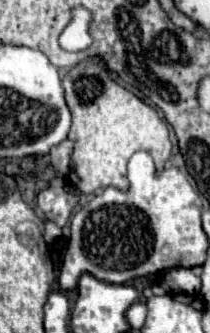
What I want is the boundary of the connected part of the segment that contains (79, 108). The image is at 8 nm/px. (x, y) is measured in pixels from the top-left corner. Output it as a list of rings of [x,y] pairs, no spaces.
[[[87,58],[79,62],[77,66],[71,68],[71,72],[63,78],[63,90],[65,90],[65,100],[69,106],[69,112],[73,116],[71,130],[67,134],[69,140],[75,142],[75,150],[71,156],[71,172],[69,172],[69,182],[71,186],[81,192],[81,194],[93,194],[103,188],[119,188],[121,192],[125,190],[125,162],[129,162],[131,154],[137,150],[147,150],[153,160],[155,160],[155,170],[161,172],[165,162],[171,156],[171,142],[169,142],[169,130],[163,120],[163,116],[149,104],[145,104],[141,98],[113,82],[103,68],[101,58]]]

